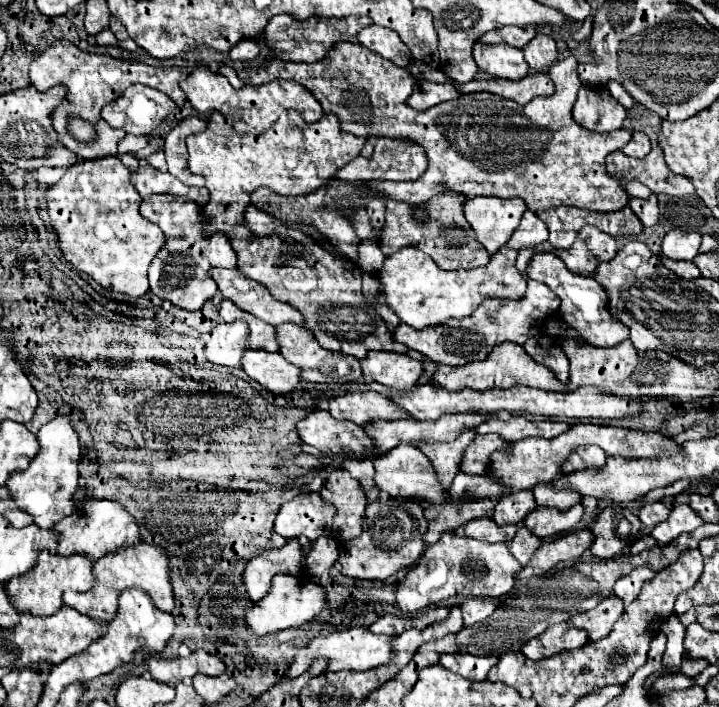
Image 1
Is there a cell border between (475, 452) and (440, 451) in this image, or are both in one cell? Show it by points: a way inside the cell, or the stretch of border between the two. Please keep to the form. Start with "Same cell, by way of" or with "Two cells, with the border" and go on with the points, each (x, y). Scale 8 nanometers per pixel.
Two cells, with the border (460, 471), (459, 466), (461, 465), (461, 460), (465, 448), (467, 448), (467, 446), (477, 436)

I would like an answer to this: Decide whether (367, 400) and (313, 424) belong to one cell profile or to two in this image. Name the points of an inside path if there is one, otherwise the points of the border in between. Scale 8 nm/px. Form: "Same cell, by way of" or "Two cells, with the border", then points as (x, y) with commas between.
Two cells, with the border (328, 410), (331, 413), (331, 416), (333, 416), (333, 418), (336, 418), (337, 420), (351, 421), (363, 427)

